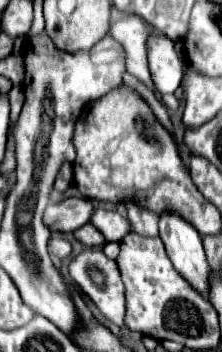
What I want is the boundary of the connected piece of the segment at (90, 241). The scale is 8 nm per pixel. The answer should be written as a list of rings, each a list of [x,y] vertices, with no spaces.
[[[84,224],[82,228],[74,230],[72,234],[74,234],[74,238],[76,238],[78,242],[82,242],[84,246],[90,246],[90,248],[94,248],[94,246],[102,246],[102,244],[106,242],[104,236],[102,236],[96,228],[92,228],[90,224]]]

